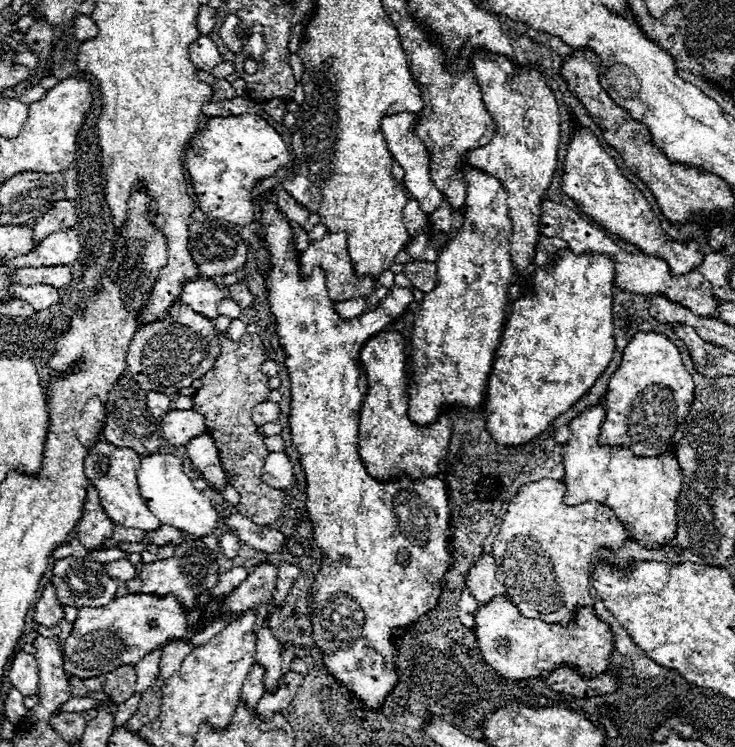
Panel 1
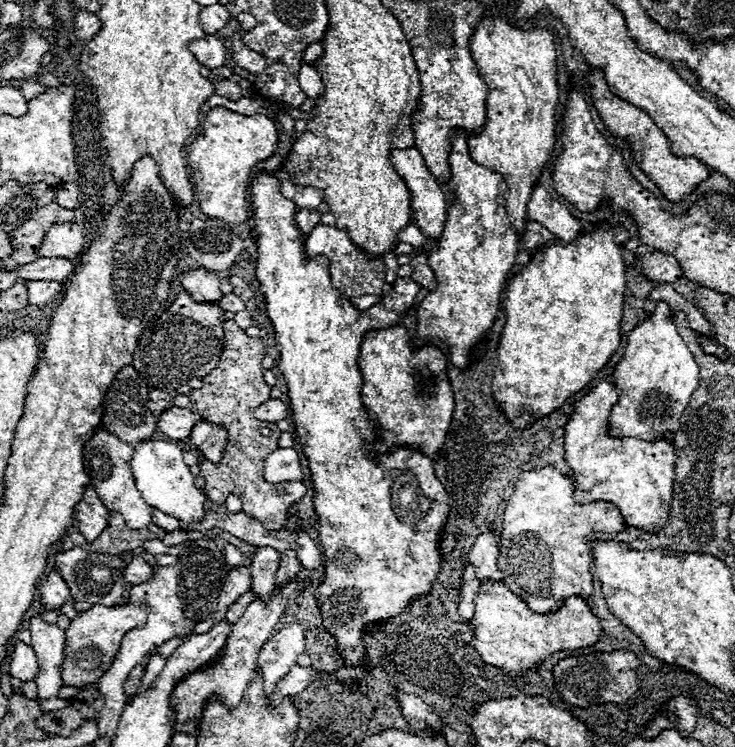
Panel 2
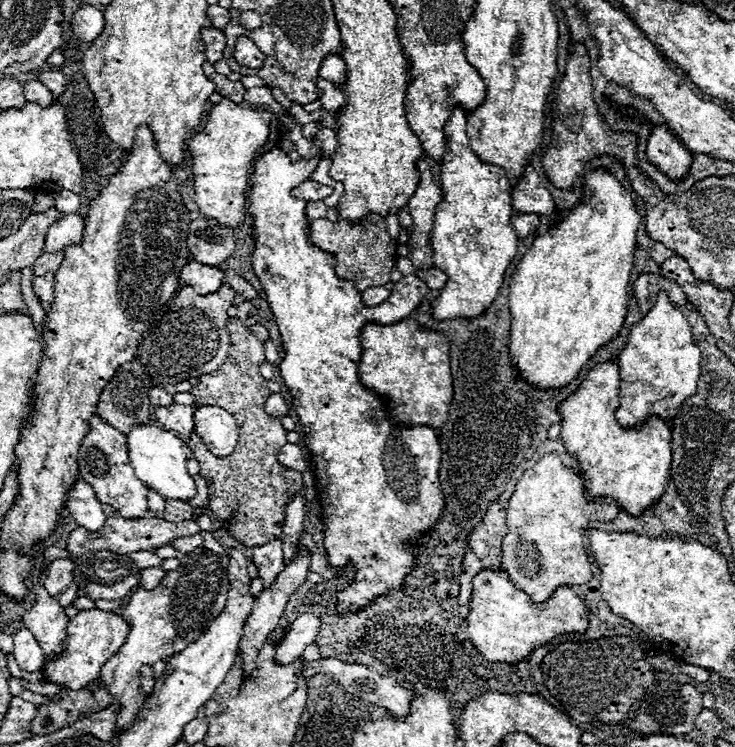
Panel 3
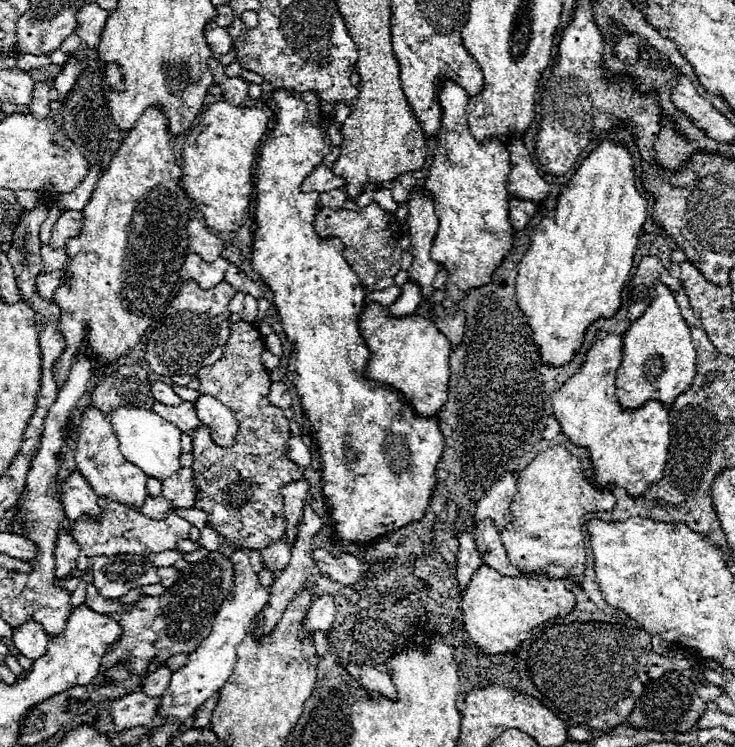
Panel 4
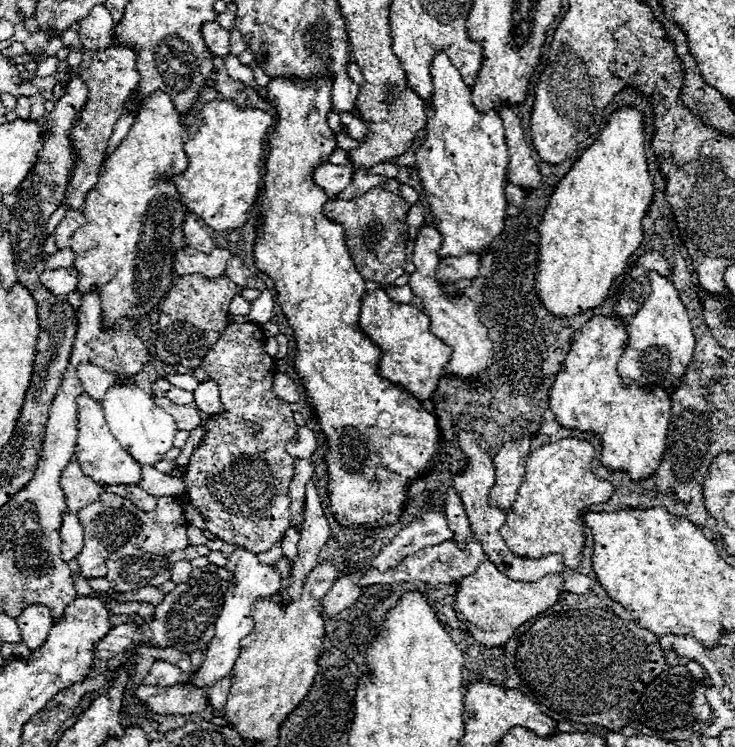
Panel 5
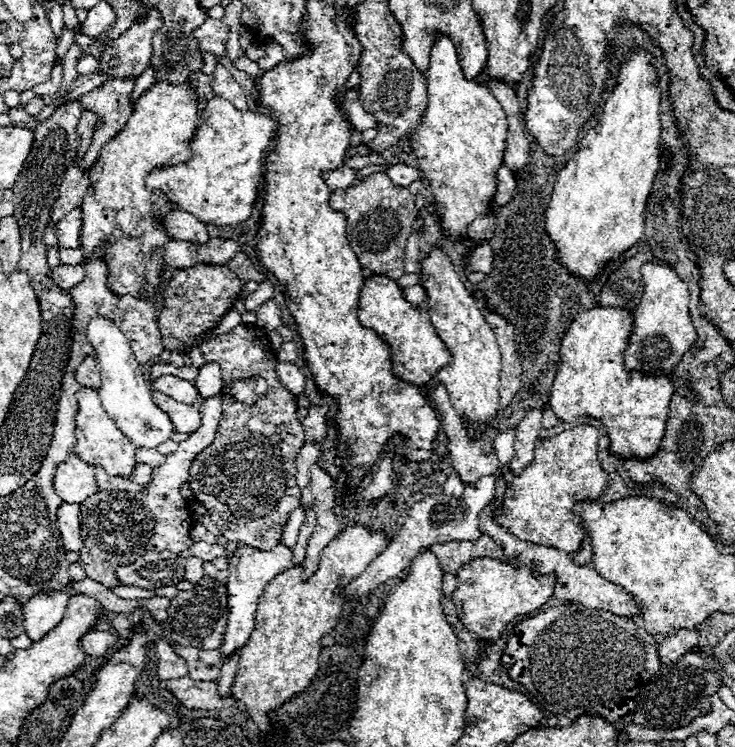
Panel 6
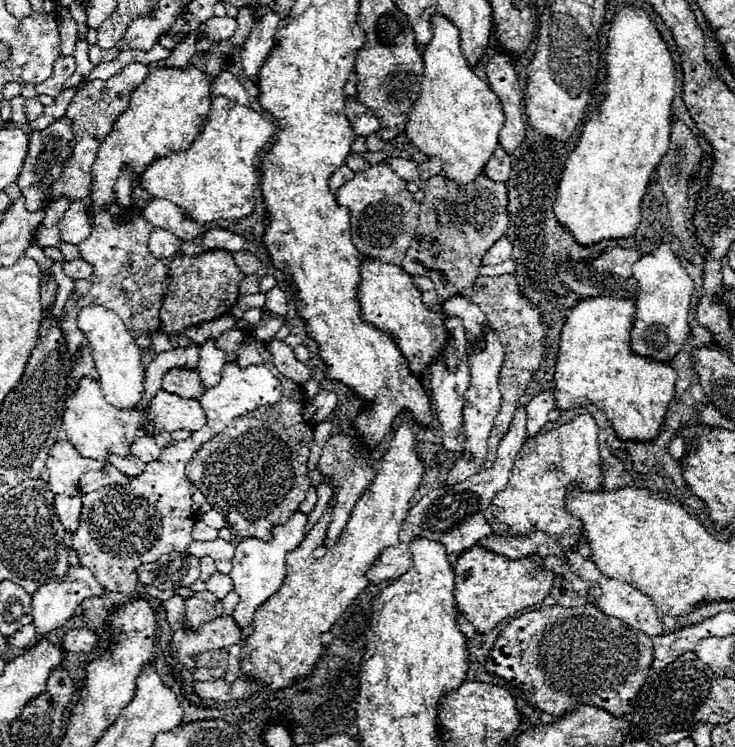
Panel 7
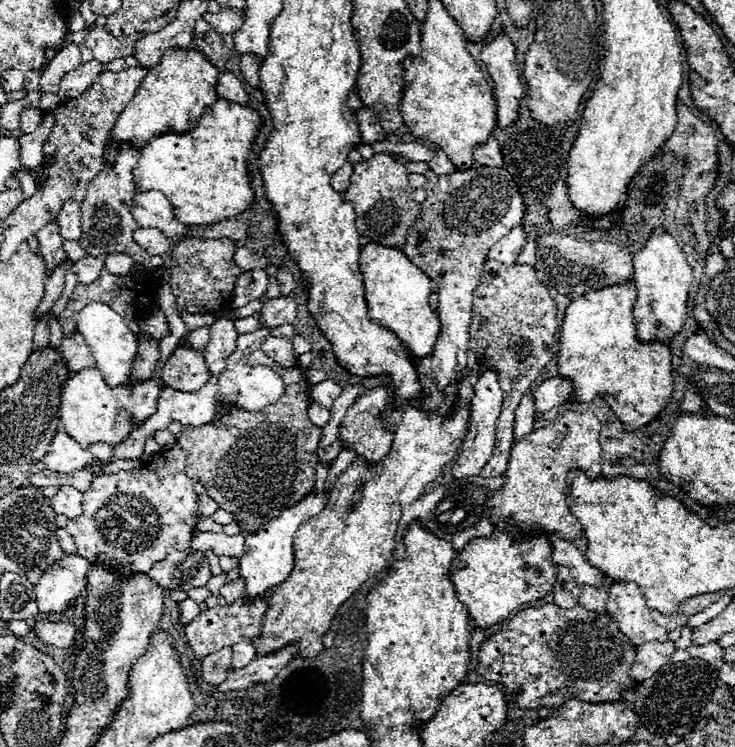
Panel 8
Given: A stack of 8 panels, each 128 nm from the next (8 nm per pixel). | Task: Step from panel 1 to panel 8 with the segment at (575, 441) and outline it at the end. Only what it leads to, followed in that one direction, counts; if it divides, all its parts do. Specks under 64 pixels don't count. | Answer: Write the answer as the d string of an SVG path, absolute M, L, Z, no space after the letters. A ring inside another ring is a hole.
M626 282L612 288L602 288L594 294L584 294L578 300L572 300L566 308L562 334L560 334L560 352L558 352L558 376L572 380L570 402L590 402L602 398L616 418L622 422L624 430L638 430L650 424L672 400L674 378L670 364L670 348L666 344L642 344L636 338L636 326L632 318L636 300L634 282Z

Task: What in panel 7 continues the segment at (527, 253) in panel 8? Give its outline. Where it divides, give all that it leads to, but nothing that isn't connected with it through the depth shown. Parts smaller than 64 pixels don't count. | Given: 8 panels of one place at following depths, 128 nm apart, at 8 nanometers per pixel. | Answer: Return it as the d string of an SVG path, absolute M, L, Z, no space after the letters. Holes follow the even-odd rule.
M512 260L503 262L496 266L480 266L478 269L479 276L498 276L503 274L513 273L516 268L516 263Z

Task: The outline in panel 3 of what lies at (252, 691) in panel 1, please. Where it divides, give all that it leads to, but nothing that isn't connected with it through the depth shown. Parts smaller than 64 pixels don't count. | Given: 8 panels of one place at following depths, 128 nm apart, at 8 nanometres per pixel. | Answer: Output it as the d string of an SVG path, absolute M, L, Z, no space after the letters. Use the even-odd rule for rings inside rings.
M310 612L308 614L300 614L286 628L286 636L276 644L274 660L280 666L286 666L286 664L294 662L296 658L300 658L304 648L314 642L318 628L320 628L320 618L318 616L314 616Z

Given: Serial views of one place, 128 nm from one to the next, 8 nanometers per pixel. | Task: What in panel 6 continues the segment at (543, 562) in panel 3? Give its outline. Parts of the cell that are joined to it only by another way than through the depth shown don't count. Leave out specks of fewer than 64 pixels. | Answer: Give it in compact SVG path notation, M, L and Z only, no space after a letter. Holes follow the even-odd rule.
M576 426L554 438L538 440L534 448L534 458L520 476L504 474L506 494L504 494L504 514L496 516L498 526L506 528L520 540L564 550L566 554L576 554L584 540L582 520L572 512L576 502L598 500L608 484L608 474L602 470L598 456L598 432L592 426Z

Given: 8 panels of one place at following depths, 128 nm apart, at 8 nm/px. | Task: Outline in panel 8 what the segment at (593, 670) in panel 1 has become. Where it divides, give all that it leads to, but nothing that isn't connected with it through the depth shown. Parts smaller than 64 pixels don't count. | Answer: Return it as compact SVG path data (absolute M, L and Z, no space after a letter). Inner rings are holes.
M502 530L494 532L492 538L476 538L460 550L450 568L456 594L478 628L502 622L512 616L516 608L538 602L552 592L556 582L556 566L552 562L552 546L546 540L546 532L532 540L526 540L522 534L508 536Z

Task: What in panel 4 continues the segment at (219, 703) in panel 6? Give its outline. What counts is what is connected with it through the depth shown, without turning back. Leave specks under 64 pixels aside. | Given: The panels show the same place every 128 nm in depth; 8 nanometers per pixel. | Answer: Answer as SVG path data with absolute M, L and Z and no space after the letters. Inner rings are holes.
M132 692L110 704L114 730L130 730L134 726L152 726L156 722L156 708L160 698L150 698L142 692Z

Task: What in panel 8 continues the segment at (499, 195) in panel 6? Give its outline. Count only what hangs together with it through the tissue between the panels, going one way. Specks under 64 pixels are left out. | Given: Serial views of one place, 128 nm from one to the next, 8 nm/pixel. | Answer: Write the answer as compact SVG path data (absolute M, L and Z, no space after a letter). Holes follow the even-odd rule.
M490 138L486 144L482 144L474 150L474 160L480 166L488 166L488 168L502 168L504 166L504 156L500 152L500 144L494 138Z

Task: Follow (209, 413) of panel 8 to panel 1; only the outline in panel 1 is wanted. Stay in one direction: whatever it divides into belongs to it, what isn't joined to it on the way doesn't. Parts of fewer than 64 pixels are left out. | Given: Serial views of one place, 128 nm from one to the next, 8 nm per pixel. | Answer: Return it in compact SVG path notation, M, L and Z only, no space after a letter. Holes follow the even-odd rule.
M170 410L162 418L162 438L170 446L186 446L198 434L206 434L202 414L194 410Z

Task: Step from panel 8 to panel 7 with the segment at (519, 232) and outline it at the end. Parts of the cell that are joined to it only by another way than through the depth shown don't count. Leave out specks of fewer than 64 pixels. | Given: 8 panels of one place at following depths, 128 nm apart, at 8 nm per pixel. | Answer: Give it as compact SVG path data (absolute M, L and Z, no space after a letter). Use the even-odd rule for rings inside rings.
M500 238L498 242L494 242L484 258L482 258L482 264L484 266L496 266L496 264L502 264L506 260L510 260L510 254L512 254L512 244L508 242L508 238Z

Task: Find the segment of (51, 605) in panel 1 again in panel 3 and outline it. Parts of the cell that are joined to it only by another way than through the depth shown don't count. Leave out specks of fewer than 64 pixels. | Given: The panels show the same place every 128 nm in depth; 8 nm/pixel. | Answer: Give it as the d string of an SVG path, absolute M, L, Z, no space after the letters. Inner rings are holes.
M68 558L66 560L54 560L50 564L50 572L44 580L44 586L46 586L50 596L56 598L58 594L62 594L72 584L72 568L74 568L74 564Z

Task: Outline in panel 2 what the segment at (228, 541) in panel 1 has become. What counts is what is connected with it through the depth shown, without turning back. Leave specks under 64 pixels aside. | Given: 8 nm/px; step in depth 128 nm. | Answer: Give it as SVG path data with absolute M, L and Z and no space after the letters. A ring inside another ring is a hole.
M226 544L226 546L224 546L224 556L226 556L226 562L228 562L230 566L234 566L234 568L238 568L238 566L242 564L242 554L240 554L240 550L238 550L236 546L232 546L232 544Z

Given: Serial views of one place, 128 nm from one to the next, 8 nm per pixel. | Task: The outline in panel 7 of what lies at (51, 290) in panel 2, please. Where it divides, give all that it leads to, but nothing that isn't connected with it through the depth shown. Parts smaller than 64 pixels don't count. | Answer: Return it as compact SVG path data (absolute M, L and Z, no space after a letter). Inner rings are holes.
M78 258L78 262L64 262L64 274L72 280L80 280L80 278L88 278L92 274L92 266L82 262Z

